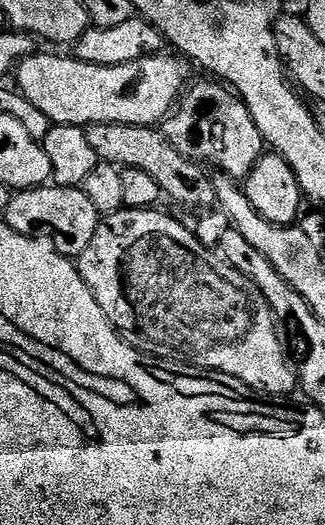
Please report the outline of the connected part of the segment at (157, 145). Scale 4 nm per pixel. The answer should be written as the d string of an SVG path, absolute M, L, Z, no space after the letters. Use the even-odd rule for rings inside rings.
M89 124L85 131L102 163L115 164L120 170L143 170L157 182L166 199L171 199L175 204L184 204L187 208L199 208L198 210L216 207L214 179L210 175L207 177L208 173L194 160L181 155L158 127L146 124Z

